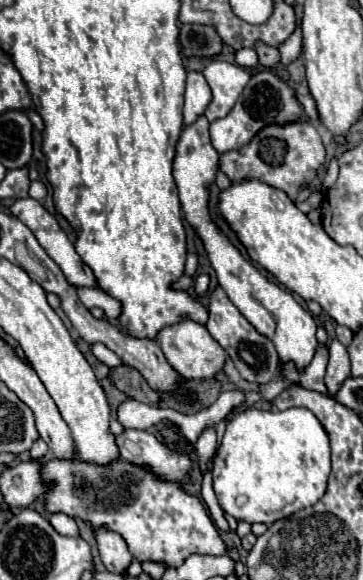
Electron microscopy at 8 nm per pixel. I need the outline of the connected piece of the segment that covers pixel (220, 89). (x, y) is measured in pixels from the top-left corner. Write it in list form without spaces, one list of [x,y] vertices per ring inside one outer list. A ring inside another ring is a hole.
[[[211,60],[205,66],[203,76],[211,86],[211,94],[213,94],[211,104],[207,106],[207,112],[205,112],[209,122],[229,114],[229,110],[233,108],[233,104],[237,102],[239,94],[243,92],[243,88],[251,78],[251,74],[241,66],[221,62],[221,60]]]

